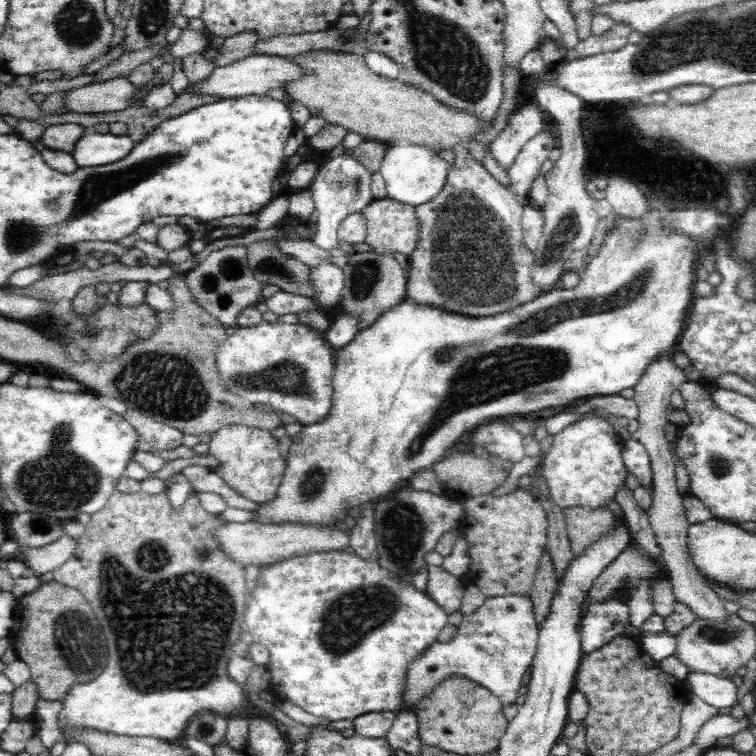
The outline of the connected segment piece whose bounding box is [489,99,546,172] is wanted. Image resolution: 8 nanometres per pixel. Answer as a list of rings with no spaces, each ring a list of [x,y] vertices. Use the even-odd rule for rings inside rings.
[[[534,99],[522,101],[503,131],[491,142],[492,159],[496,159],[504,171],[508,172],[514,164],[524,144],[543,130],[545,116]]]

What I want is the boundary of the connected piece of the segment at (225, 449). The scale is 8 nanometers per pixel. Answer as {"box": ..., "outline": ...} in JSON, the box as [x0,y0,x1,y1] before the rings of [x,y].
{"box":[207,424,288,505],"outline":[[[245,424],[222,426],[211,435],[207,454],[213,456],[218,465],[212,469],[227,486],[240,496],[256,502],[258,505],[274,500],[280,488],[288,460],[283,458],[279,450],[279,440],[270,430],[254,428]]]}

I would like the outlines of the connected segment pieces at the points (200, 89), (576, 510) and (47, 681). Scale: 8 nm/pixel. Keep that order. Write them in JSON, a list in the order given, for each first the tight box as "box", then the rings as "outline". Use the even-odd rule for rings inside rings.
[{"box":[188,54,304,99],"outline":[[[254,54],[248,58],[233,62],[228,66],[214,67],[212,74],[198,84],[190,84],[188,87],[194,93],[214,95],[220,99],[228,99],[246,96],[266,96],[271,90],[284,90],[290,81],[295,81],[304,76],[302,68],[287,56],[277,54]]]},{"box":[563,506,618,557],"outline":[[[580,506],[564,508],[563,518],[569,545],[575,557],[579,557],[586,547],[599,541],[604,534],[610,534],[618,522],[607,507],[600,507],[598,510]]]},{"box":[8,580,108,700],"outline":[[[54,580],[17,599],[8,638],[17,658],[29,666],[38,698],[44,700],[62,700],[70,686],[92,682],[108,664],[106,640],[86,597]]]}]

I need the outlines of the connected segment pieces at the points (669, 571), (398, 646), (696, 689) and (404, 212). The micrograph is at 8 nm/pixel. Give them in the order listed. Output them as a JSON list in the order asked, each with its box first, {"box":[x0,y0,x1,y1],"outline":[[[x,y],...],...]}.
[{"box":[631,353,729,622],"outline":[[[670,353],[660,354],[648,364],[639,381],[632,386],[634,389],[632,398],[638,407],[637,421],[639,427],[635,433],[631,434],[631,439],[642,443],[650,455],[652,485],[650,488],[651,504],[647,512],[650,525],[654,529],[660,548],[663,550],[661,560],[665,565],[664,569],[668,579],[674,587],[675,600],[684,603],[696,614],[696,618],[714,619],[714,621],[721,622],[729,613],[724,608],[724,601],[718,596],[718,593],[712,592],[707,586],[705,578],[692,562],[692,557],[686,548],[686,532],[691,524],[687,520],[683,504],[684,497],[678,493],[672,452],[669,450],[670,442],[666,440],[665,434],[665,427],[669,423],[666,409],[671,405],[670,398],[672,398],[673,392],[679,390],[680,385],[686,380],[682,369],[673,363]]]},{"box":[243,551,447,722],"outline":[[[320,551],[294,555],[266,564],[259,571],[256,590],[247,597],[243,626],[249,640],[269,650],[268,684],[276,698],[289,700],[330,722],[401,709],[400,694],[408,664],[434,644],[438,632],[446,626],[447,614],[440,605],[418,592],[408,580],[393,576],[375,560],[364,561],[356,553]]]},{"box":[686,671,737,711],"outline":[[[690,671],[686,680],[690,683],[691,694],[718,710],[728,711],[737,702],[737,686],[731,678]]]},{"box":[360,197,420,260],"outline":[[[388,197],[374,199],[360,210],[364,215],[364,227],[366,227],[363,243],[366,243],[374,253],[390,255],[390,257],[394,257],[394,254],[402,254],[410,260],[412,253],[417,249],[417,242],[420,242],[420,237],[417,236],[419,220],[415,216],[415,208],[416,206],[404,205]]]}]

